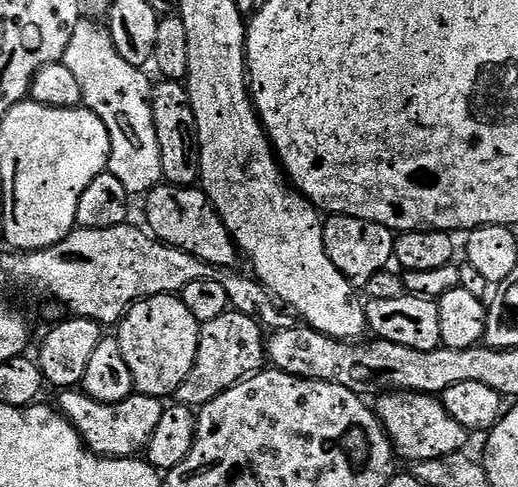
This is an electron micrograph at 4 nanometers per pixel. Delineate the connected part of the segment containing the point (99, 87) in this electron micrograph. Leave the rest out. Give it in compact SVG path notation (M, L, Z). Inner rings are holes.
M90 18L80 20L62 63L76 75L83 105L96 113L109 132L107 169L124 184L127 195L144 196L163 181L159 138L151 106L154 84L143 69L120 57L109 31L96 24L99 23Z

